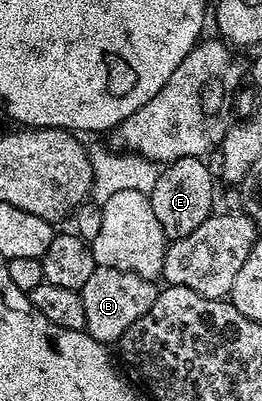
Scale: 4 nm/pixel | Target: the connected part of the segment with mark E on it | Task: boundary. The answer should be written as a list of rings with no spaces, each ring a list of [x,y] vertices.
[[[181,157],[177,161],[166,164],[157,177],[157,185],[153,185],[150,194],[153,213],[157,213],[157,221],[161,221],[161,229],[167,234],[168,240],[174,241],[181,237],[189,237],[189,233],[193,233],[197,225],[204,223],[213,214],[214,207],[211,206],[215,203],[216,176],[213,171],[213,176],[211,176],[210,169],[203,163],[206,162],[199,157]]]

